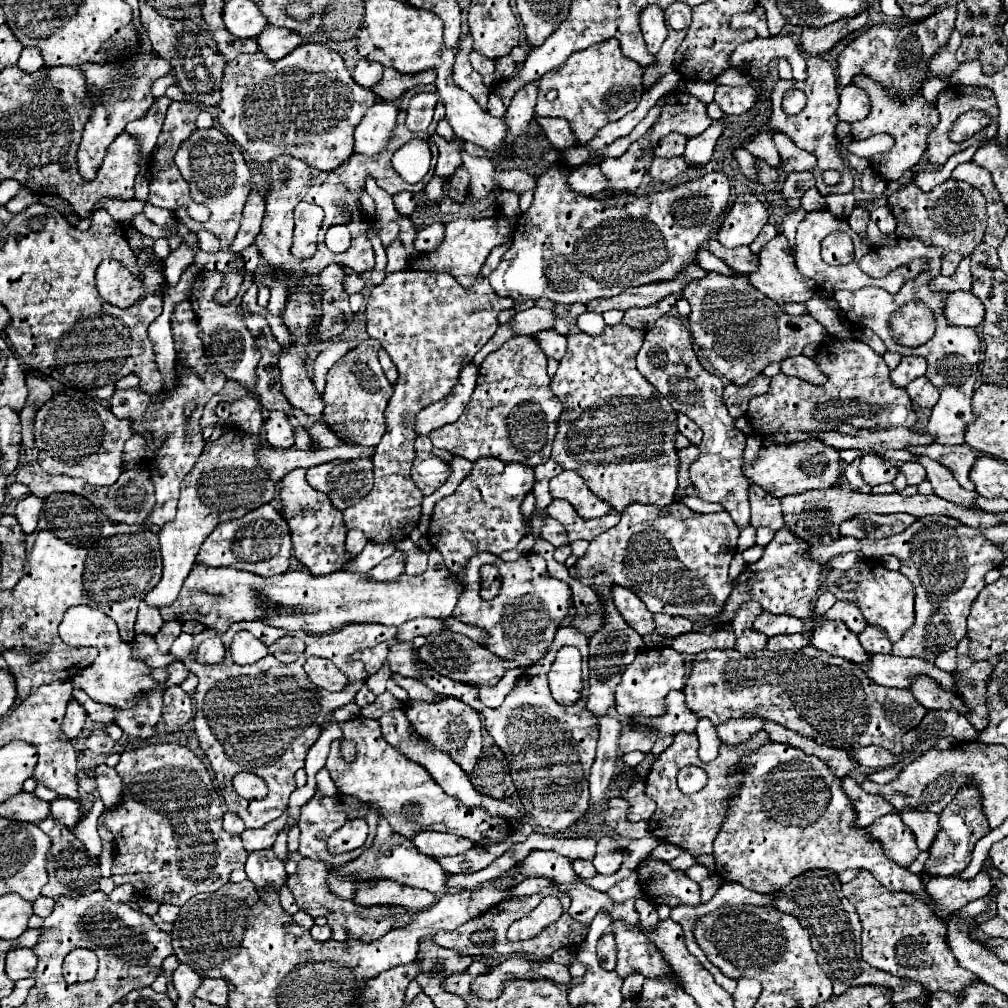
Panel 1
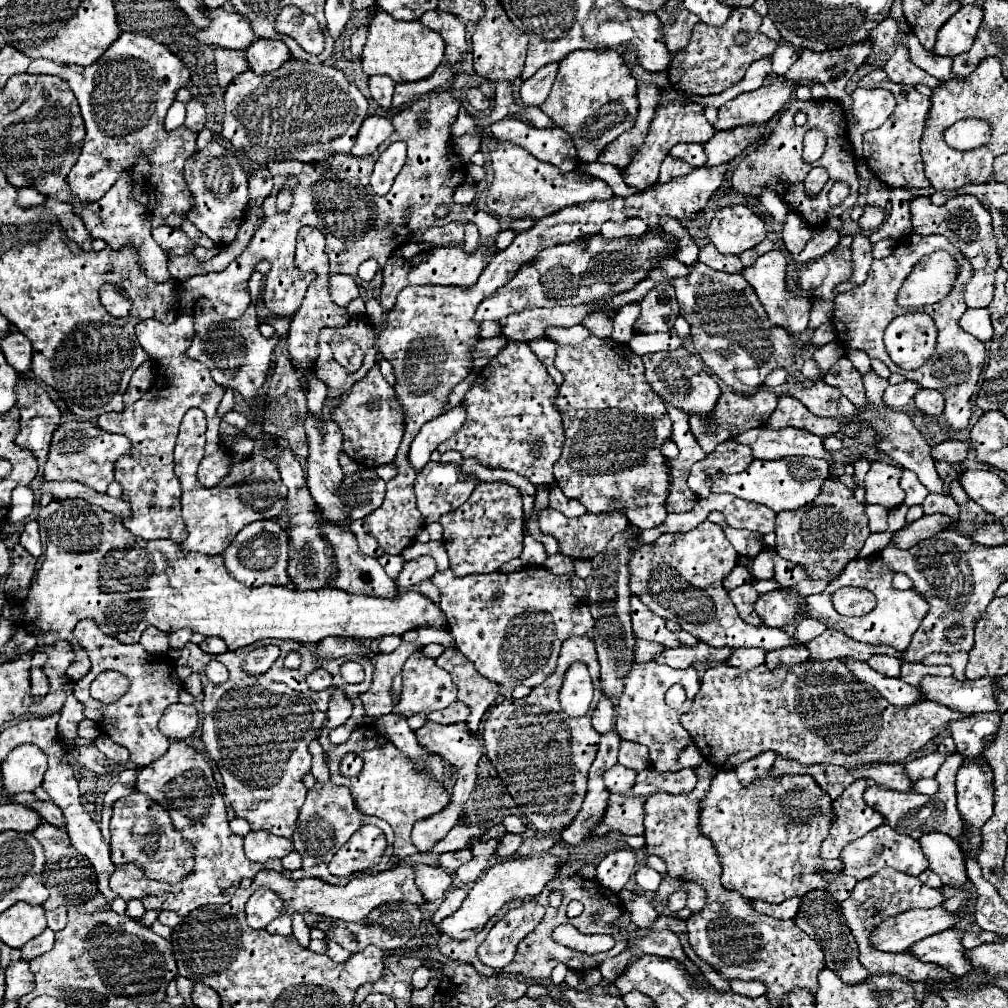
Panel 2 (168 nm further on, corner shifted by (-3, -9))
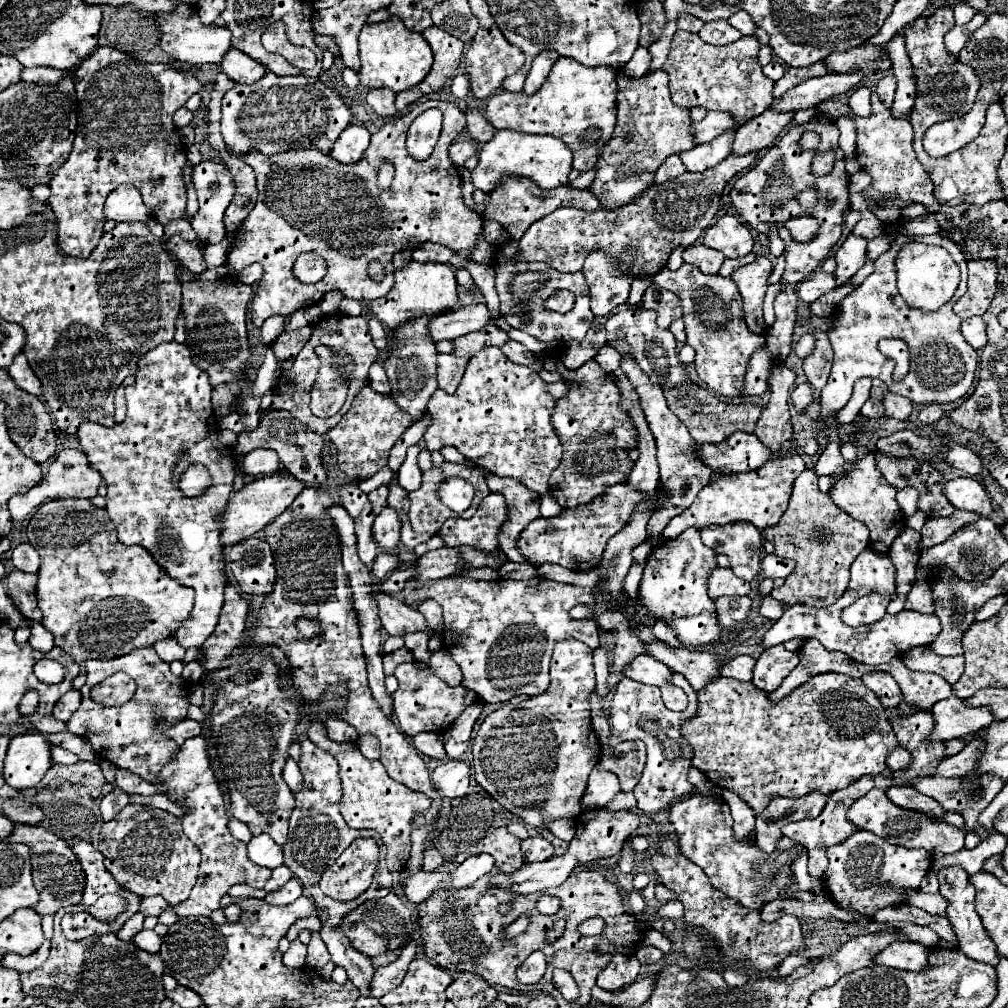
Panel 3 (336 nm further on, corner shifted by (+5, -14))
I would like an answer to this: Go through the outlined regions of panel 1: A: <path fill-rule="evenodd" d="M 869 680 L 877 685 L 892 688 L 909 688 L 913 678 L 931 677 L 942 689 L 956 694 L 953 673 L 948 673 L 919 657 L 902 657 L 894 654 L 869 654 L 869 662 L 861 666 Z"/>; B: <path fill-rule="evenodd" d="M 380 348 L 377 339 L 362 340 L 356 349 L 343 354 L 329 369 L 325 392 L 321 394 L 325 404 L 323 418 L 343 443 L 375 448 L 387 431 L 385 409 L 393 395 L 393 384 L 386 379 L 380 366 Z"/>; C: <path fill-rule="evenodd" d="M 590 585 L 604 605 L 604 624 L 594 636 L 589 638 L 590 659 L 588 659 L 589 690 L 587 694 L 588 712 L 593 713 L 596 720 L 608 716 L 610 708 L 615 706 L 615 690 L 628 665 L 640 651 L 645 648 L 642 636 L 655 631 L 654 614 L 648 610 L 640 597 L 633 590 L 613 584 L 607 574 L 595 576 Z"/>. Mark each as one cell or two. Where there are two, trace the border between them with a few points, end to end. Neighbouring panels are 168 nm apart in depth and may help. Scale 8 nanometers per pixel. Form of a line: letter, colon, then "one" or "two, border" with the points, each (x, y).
A: one
B: one
C: two, border (615, 585), (611, 589), (612, 603), (620, 615), (641, 636)

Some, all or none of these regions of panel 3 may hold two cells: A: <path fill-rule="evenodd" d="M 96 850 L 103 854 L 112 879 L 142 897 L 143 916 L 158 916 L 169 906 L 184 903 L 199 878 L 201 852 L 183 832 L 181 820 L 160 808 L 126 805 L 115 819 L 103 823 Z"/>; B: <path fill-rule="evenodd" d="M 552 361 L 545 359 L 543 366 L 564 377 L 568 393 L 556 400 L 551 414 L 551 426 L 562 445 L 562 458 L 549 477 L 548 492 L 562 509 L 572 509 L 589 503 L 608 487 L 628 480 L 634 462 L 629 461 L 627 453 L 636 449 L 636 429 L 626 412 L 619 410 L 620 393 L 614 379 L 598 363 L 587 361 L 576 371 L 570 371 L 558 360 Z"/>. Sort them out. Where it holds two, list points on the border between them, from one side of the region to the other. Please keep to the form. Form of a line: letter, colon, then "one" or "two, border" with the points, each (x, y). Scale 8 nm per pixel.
A: two, border (142, 898), (159, 894), (170, 905)
B: one

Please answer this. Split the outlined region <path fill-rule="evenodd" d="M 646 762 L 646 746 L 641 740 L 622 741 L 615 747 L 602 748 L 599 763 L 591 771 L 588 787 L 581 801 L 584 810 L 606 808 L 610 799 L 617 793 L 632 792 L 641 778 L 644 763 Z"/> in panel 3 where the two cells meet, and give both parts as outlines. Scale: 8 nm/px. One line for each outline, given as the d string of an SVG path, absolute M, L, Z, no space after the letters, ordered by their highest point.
M628 740L615 747L602 748L598 764L605 771L616 775L620 792L632 792L641 778L645 762L645 742Z
M598 764L591 771L588 779L588 787L581 801L584 810L606 808L610 799L620 793L619 781L615 774L605 771Z

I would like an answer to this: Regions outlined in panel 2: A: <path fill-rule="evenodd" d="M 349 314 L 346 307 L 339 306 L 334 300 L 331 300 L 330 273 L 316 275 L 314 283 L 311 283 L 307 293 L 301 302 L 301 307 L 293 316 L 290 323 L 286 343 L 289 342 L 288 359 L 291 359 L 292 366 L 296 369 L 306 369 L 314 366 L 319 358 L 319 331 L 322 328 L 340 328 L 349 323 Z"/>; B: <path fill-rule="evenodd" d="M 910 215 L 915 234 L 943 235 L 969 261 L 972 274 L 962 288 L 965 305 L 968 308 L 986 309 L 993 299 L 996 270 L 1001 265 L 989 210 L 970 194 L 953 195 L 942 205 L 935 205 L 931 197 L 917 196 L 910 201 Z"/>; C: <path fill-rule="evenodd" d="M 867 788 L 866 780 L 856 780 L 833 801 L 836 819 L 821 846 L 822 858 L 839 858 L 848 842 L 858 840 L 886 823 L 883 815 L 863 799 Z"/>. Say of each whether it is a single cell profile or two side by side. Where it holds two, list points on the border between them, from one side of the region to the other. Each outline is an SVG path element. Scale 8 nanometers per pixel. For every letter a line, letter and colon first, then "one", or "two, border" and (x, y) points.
A: one
B: one
C: one

